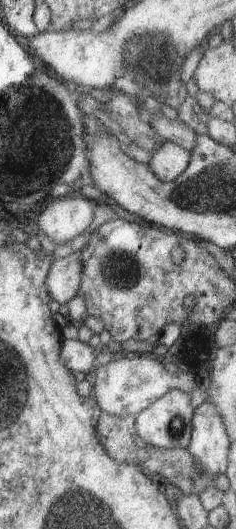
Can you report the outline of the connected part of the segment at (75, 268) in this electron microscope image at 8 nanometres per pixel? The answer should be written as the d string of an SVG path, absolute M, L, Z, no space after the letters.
M68 252L64 258L56 258L47 276L48 293L60 305L68 303L79 293L79 287L84 273L83 258L76 253Z

